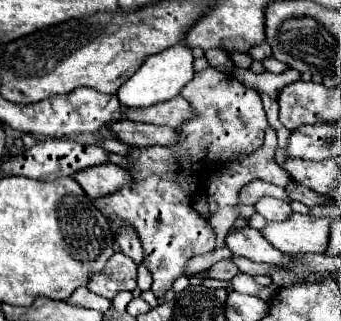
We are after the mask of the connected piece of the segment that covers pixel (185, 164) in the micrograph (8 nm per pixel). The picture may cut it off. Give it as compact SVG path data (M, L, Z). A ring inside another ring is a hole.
M207 67L199 73L195 73L195 77L181 89L181 97L189 101L193 119L185 121L183 125L175 129L179 135L179 141L175 145L151 145L151 147L129 149L127 157L133 163L133 167L129 169L129 175L131 175L133 183L121 187L119 191L115 191L111 195L93 199L93 205L109 221L109 229L113 235L117 235L117 231L123 225L133 227L137 231L143 251L145 251L143 265L153 275L151 291L157 297L163 297L171 289L173 281L185 273L185 267L191 257L203 255L203 253L209 253L215 249L215 231L213 231L211 223L207 221L207 217L203 217L201 213L195 211L197 197L201 197L205 193L207 173L215 171L217 163L225 163L235 155L249 155L257 147L261 147L265 129L269 125L265 119L265 111L263 111L259 93L245 87L243 83L239 83L231 73L221 73L215 67Z

